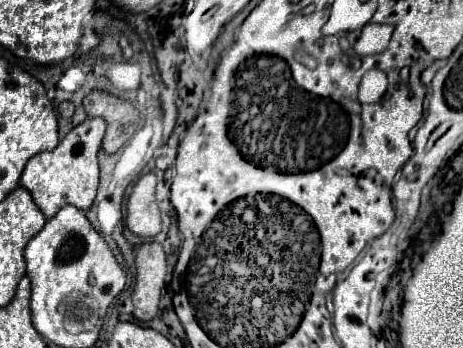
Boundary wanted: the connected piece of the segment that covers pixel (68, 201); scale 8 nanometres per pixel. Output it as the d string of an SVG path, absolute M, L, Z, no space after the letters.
M85 119L67 137L47 153L39 153L25 165L21 175L21 187L25 187L35 205L43 211L47 219L51 219L61 207L75 205L81 211L87 211L93 205L97 185L99 185L99 167L97 167L97 153L101 149L101 139L105 135L103 119Z

